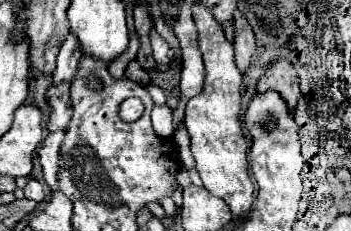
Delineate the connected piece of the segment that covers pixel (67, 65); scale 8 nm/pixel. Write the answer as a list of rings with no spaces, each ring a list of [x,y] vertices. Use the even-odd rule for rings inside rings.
[[[69,34],[61,46],[61,52],[57,56],[57,70],[53,72],[53,84],[57,82],[69,82],[79,70],[79,60],[81,60],[81,50],[77,46],[77,38]]]

